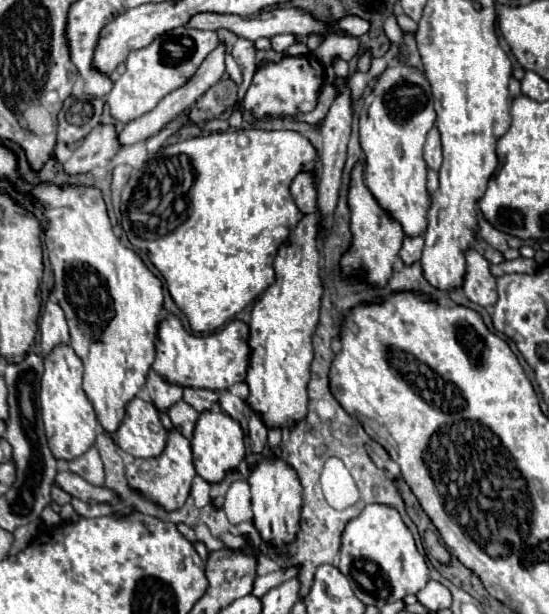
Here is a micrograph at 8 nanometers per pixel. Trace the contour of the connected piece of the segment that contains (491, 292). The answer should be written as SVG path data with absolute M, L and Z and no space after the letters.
M477 250L467 252L467 276L463 284L465 296L479 306L493 306L497 302L497 282L489 270L489 262Z

